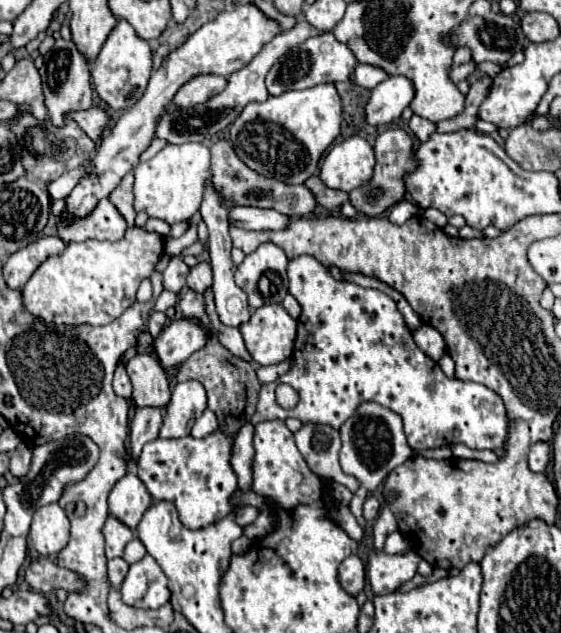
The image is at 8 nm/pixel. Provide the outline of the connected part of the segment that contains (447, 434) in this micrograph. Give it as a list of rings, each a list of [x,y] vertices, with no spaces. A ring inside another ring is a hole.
[[[313,256],[293,258],[287,274],[289,292],[301,304],[291,370],[277,382],[261,384],[251,424],[299,418],[303,424],[323,424],[339,430],[359,404],[377,402],[403,418],[403,432],[413,450],[457,442],[475,450],[501,450],[505,446],[507,412],[503,400],[483,384],[447,378],[417,348],[411,330],[387,294],[333,278],[329,268]],[[281,382],[297,390],[297,408],[283,410],[275,402],[275,388]]]

